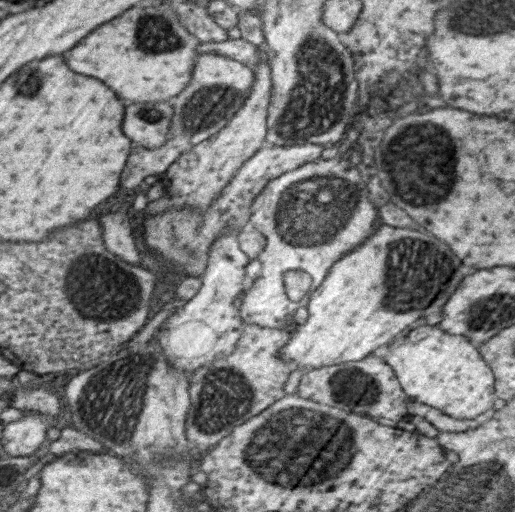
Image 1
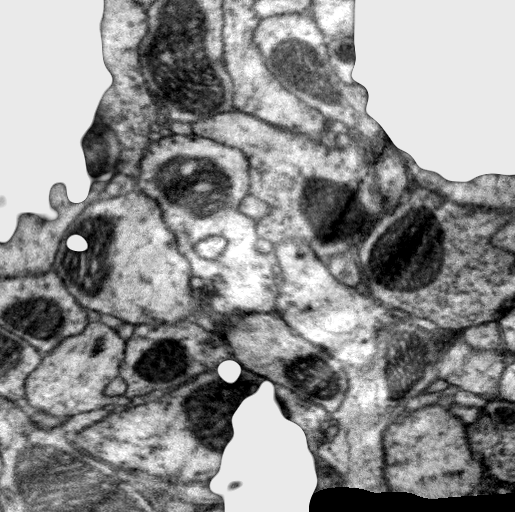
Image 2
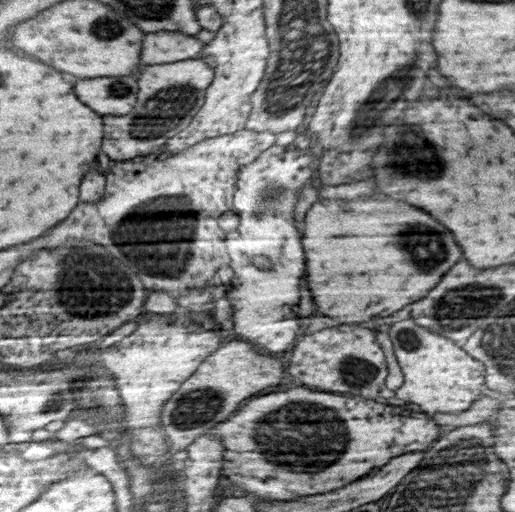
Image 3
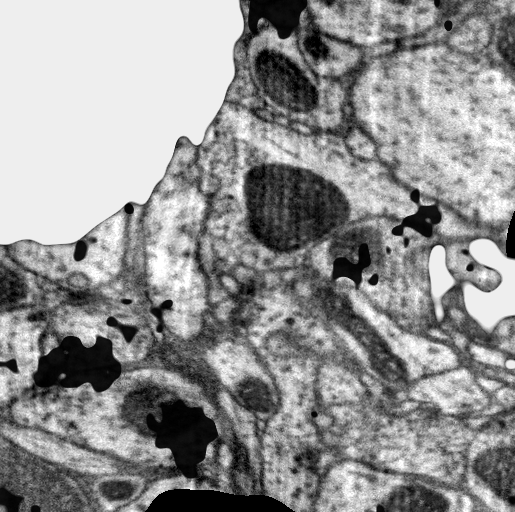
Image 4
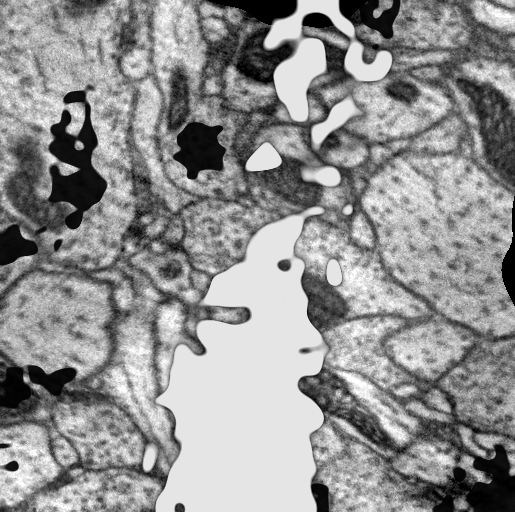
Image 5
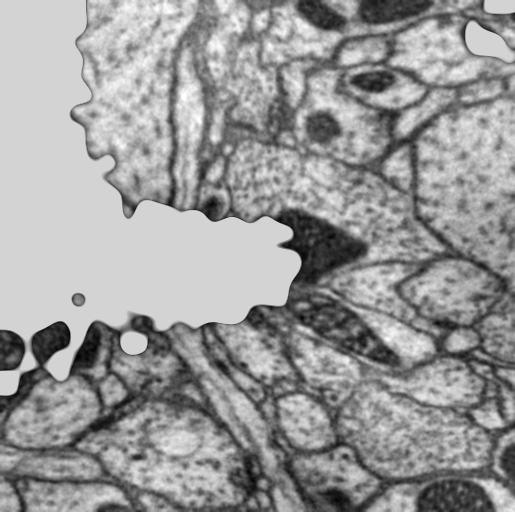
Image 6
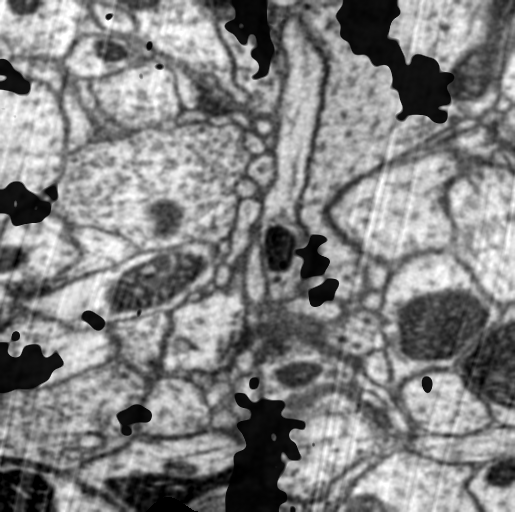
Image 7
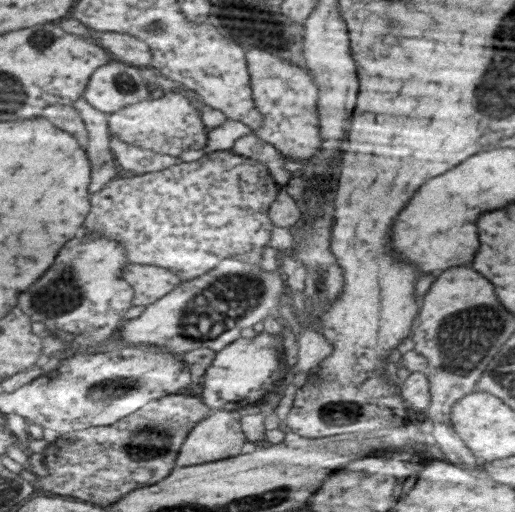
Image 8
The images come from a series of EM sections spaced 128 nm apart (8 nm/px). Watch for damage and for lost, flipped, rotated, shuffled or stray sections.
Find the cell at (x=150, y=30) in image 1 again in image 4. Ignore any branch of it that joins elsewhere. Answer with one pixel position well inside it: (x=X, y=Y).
(x=361, y=12)

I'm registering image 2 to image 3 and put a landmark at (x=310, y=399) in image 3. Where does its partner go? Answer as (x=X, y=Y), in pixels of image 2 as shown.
(x=215, y=384)

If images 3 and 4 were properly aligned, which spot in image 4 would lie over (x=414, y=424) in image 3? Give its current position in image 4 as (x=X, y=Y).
(x=38, y=407)

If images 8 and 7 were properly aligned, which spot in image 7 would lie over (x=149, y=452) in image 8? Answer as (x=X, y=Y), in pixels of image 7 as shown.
(x=102, y=418)

